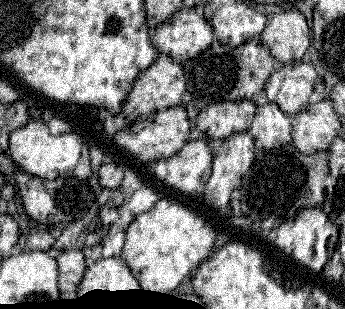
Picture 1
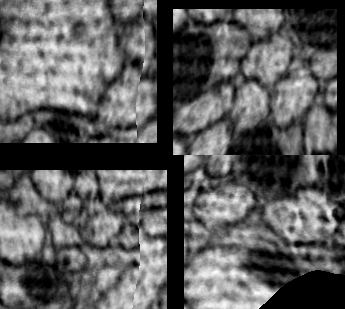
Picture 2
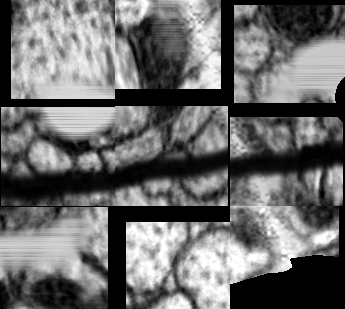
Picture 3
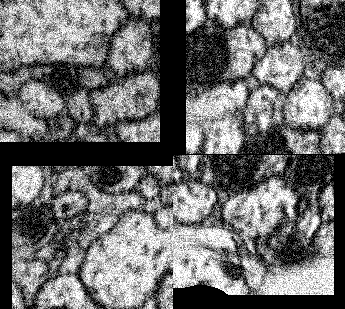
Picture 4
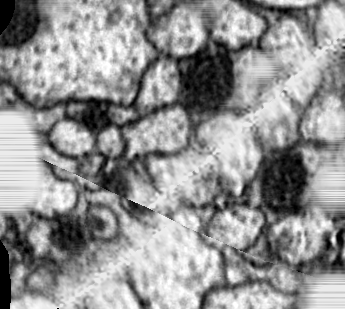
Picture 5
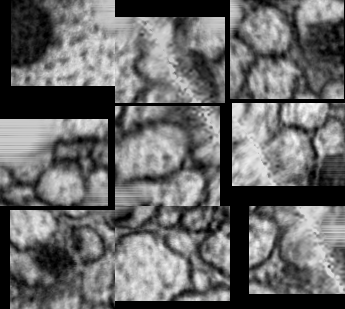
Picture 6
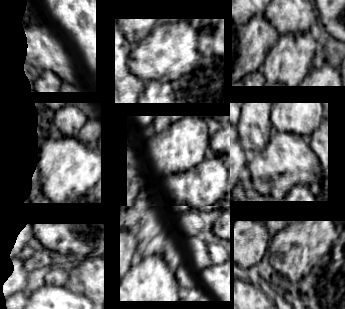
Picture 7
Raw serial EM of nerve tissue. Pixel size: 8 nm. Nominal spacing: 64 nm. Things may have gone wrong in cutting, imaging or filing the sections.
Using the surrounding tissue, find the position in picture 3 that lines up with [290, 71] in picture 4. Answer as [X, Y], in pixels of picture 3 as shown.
[257, 51]

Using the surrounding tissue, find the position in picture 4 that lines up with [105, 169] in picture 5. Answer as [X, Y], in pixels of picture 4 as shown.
[76, 133]

